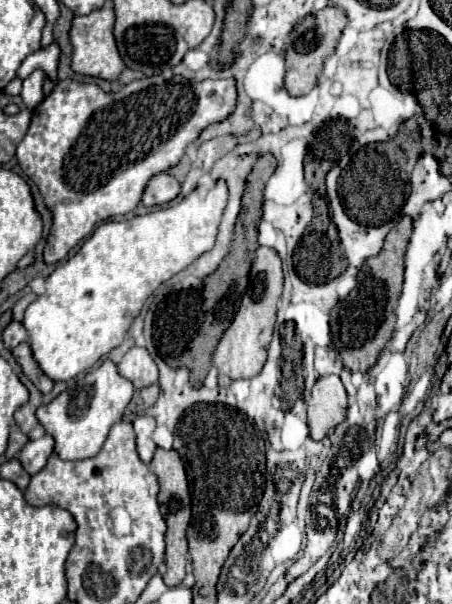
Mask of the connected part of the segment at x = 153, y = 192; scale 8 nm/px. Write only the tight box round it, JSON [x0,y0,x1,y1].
[143,172,181,206]

